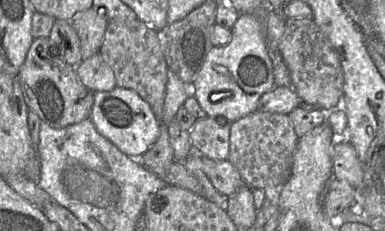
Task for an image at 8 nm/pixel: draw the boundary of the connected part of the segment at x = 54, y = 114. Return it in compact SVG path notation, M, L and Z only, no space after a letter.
M48 37L34 39L17 77L30 111L51 127L65 128L90 118L94 92L82 84L75 67L52 55Z

